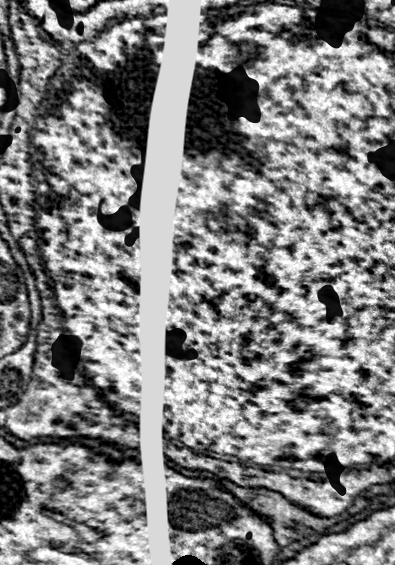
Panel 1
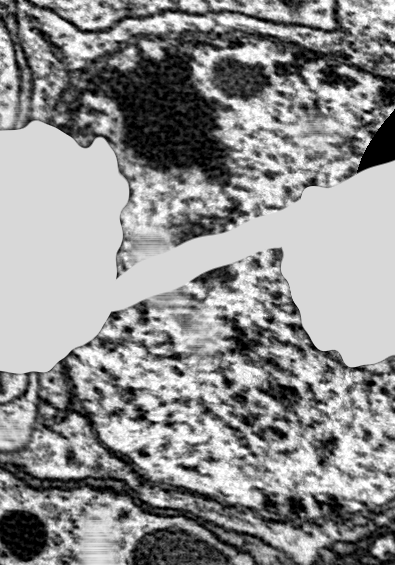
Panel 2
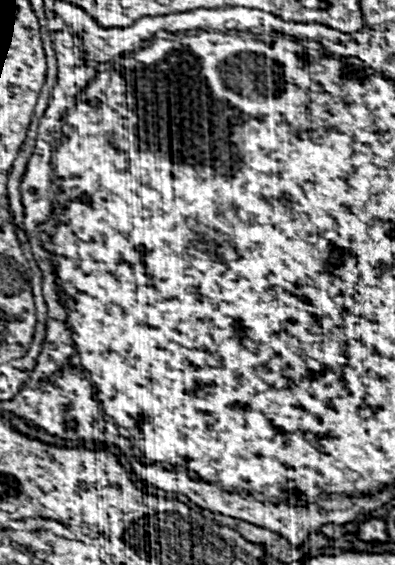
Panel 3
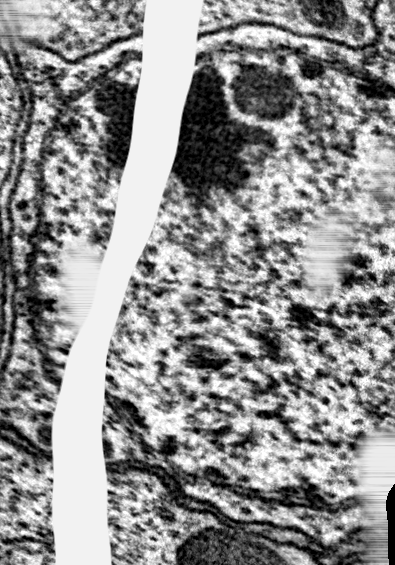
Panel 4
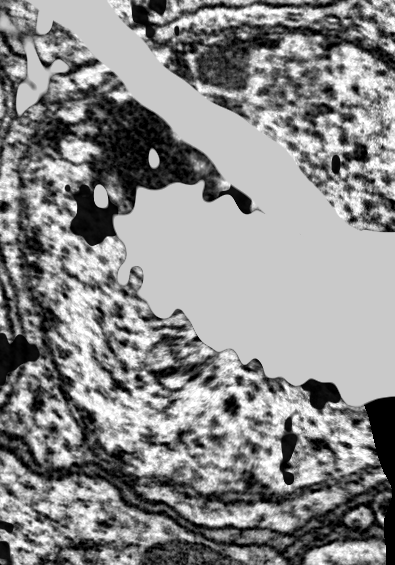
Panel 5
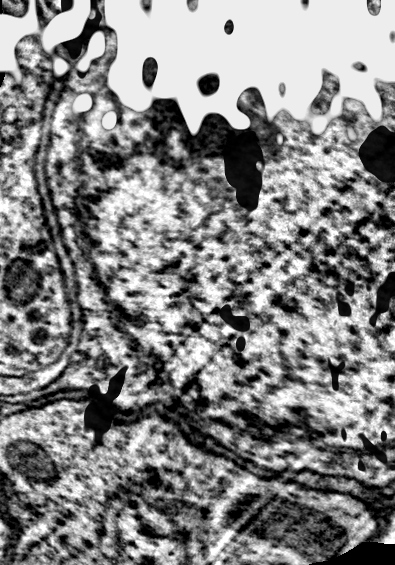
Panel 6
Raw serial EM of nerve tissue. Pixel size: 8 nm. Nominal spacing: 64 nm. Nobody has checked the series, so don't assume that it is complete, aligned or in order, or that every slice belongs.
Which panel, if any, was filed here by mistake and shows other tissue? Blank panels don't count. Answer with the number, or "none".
none

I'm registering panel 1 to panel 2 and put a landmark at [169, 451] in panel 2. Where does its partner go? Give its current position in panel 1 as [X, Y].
[194, 409]

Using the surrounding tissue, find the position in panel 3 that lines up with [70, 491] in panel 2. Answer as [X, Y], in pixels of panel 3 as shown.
[55, 453]

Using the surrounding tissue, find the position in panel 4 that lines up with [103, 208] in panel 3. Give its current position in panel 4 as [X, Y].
[79, 222]

